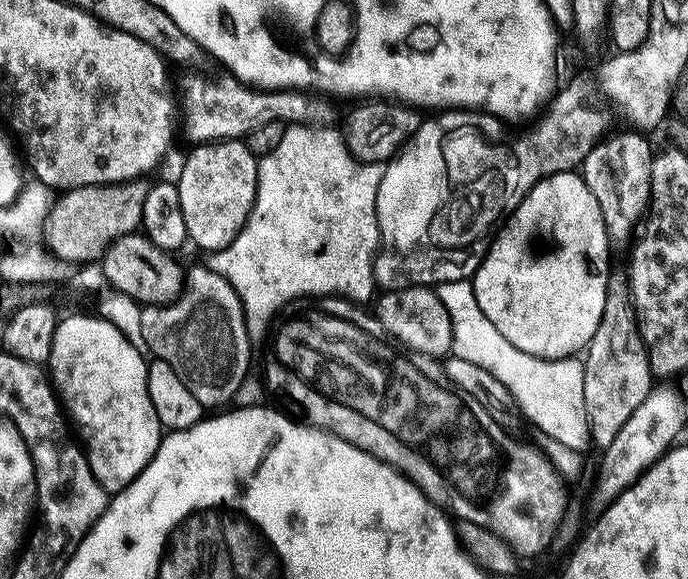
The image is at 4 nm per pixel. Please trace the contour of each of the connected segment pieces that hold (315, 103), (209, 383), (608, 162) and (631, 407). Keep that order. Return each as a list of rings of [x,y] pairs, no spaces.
[[[188,76],[180,84],[178,108],[184,111],[184,132],[193,145],[217,140],[246,138],[257,126],[281,120],[289,124],[324,126],[329,123],[332,108],[327,99],[304,90],[257,90],[235,78],[211,80],[208,76]]]
[[[206,266],[187,269],[184,291],[174,303],[142,307],[142,335],[146,338],[148,352],[155,359],[170,362],[178,378],[186,382],[190,394],[194,394],[194,398],[198,398],[198,402],[206,410],[219,409],[224,406],[219,404],[231,401],[236,395],[238,386],[242,386],[242,382],[249,379],[248,363],[252,360],[254,344],[248,339],[242,302],[234,286],[230,286],[226,278],[214,274],[214,270]]]
[[[624,130],[617,136],[609,135],[586,154],[582,175],[590,194],[598,198],[602,206],[602,218],[606,222],[608,239],[613,245],[624,244],[632,231],[645,219],[648,203],[652,201],[652,158],[654,149],[647,135],[636,130]]]
[[[613,271],[608,278],[608,293],[606,306],[602,310],[600,330],[594,334],[582,356],[588,425],[592,427],[592,440],[600,443],[601,449],[608,448],[610,442],[614,442],[618,430],[622,430],[630,414],[634,414],[634,410],[646,402],[646,394],[650,394],[654,386],[648,347],[642,337],[633,332],[638,324],[636,315],[629,273]]]

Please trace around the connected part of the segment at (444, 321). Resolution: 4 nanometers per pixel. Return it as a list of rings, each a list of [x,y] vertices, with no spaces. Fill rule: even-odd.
[[[409,286],[397,288],[383,293],[384,296],[377,306],[380,324],[389,332],[397,345],[405,344],[424,356],[440,356],[444,358],[452,351],[452,323],[450,314],[446,314],[446,306],[436,297],[435,291],[428,286]],[[396,340],[397,341],[396,341]],[[400,343],[400,344],[399,344]]]

